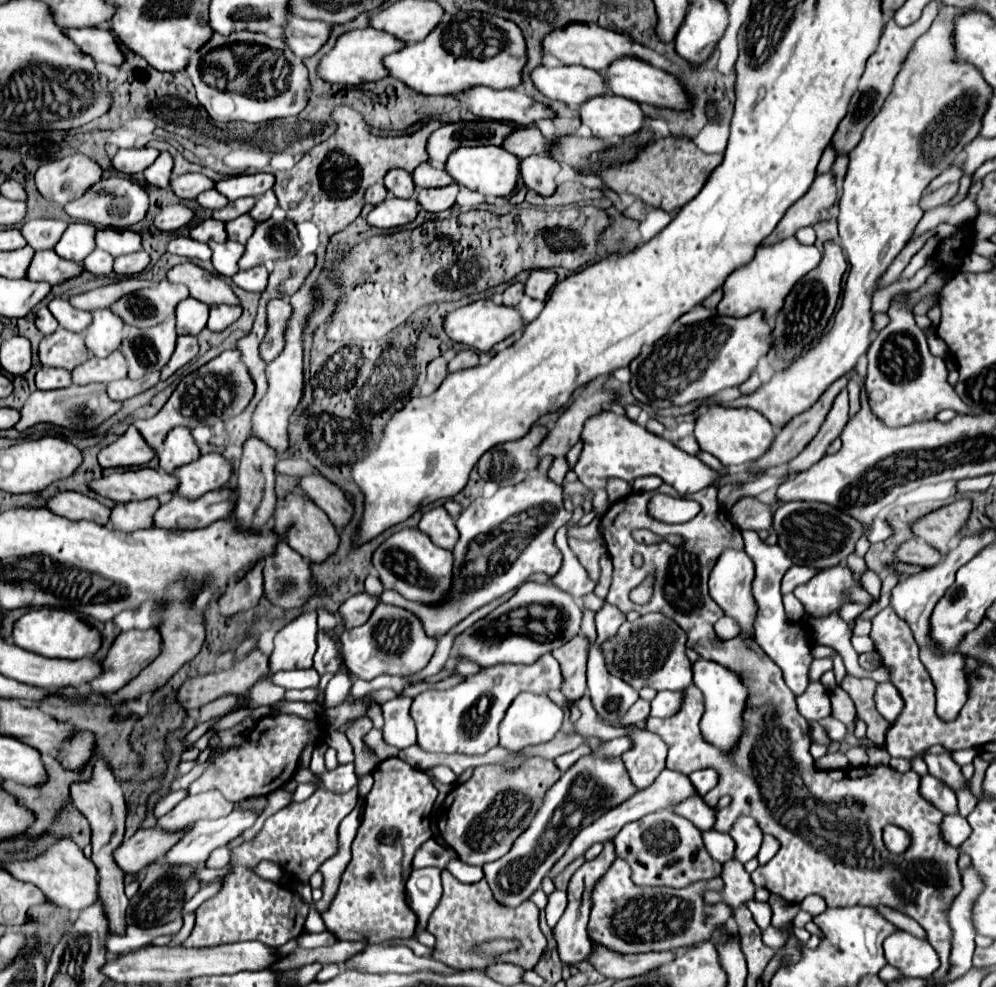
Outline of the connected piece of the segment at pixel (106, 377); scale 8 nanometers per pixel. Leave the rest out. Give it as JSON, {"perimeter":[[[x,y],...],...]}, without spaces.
{"perimeter":[[[119,350],[111,352],[105,358],[91,356],[87,362],[77,366],[73,372],[73,384],[91,384],[91,382],[113,382],[127,376],[127,364]]]}

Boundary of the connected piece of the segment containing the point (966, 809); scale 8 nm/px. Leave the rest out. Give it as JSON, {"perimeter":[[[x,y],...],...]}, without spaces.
{"perimeter":[[[965,780],[965,784],[955,794],[957,796],[957,808],[959,808],[959,812],[963,816],[967,816],[975,808],[975,804],[977,804],[977,798],[973,796],[973,792],[969,788],[969,780]]]}

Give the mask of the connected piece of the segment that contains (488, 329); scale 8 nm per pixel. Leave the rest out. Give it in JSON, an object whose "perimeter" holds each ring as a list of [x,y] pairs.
{"perimeter":[[[477,300],[467,306],[461,306],[453,312],[449,312],[443,322],[443,330],[453,342],[465,344],[479,352],[489,352],[497,342],[505,340],[519,328],[521,328],[521,316],[515,312],[515,308],[495,306],[491,300]]]}

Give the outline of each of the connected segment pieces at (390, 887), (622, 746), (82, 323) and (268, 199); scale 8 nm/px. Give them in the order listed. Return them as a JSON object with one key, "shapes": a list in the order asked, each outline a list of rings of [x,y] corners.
{"shapes":[[[[401,758],[383,760],[373,772],[375,784],[365,800],[359,832],[353,840],[353,858],[341,876],[331,906],[321,912],[327,930],[337,940],[381,944],[411,938],[417,918],[405,900],[405,882],[417,848],[431,838],[429,814],[437,798],[431,778]]],[[[623,736],[623,738],[615,738],[615,740],[605,742],[605,744],[597,750],[597,754],[611,754],[611,756],[619,756],[619,754],[623,754],[625,750],[629,750],[631,746],[633,746],[633,742],[631,742],[627,736]]],[[[53,298],[49,302],[49,310],[51,314],[57,318],[59,326],[61,328],[67,328],[71,332],[83,332],[85,326],[89,326],[89,312],[83,312],[83,310],[77,310],[73,308],[67,300],[63,298]]],[[[267,190],[265,194],[261,194],[261,196],[257,198],[255,206],[249,210],[249,216],[251,216],[253,220],[257,220],[257,222],[267,220],[267,218],[271,216],[271,212],[273,212],[273,208],[275,208],[275,206],[277,206],[275,192],[273,192],[273,190]]]]}

